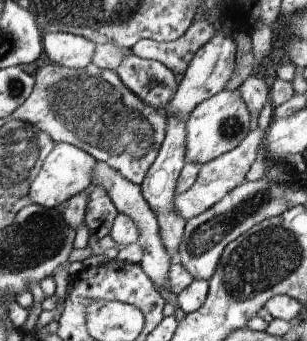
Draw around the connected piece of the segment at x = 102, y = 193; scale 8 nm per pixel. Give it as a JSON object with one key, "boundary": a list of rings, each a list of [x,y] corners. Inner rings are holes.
{"boundary":[[[94,185],[88,195],[84,219],[87,229],[89,229],[88,246],[94,251],[94,255],[101,252],[99,239],[103,239],[105,235],[110,235],[113,220],[117,214],[117,208],[106,189],[102,185]]]}

